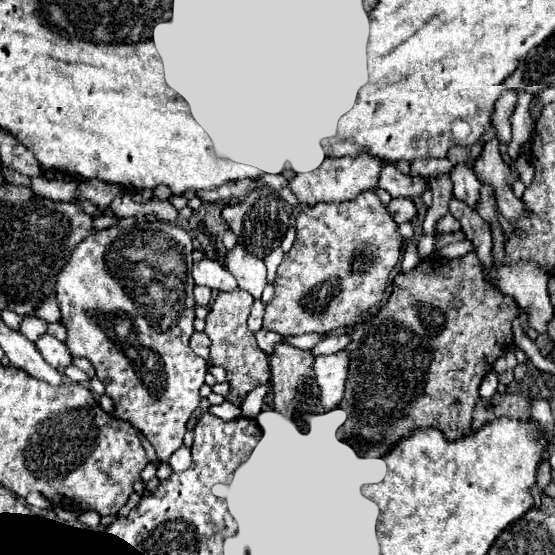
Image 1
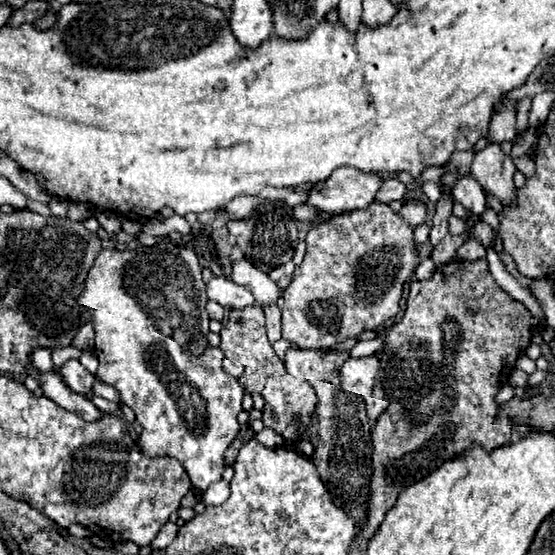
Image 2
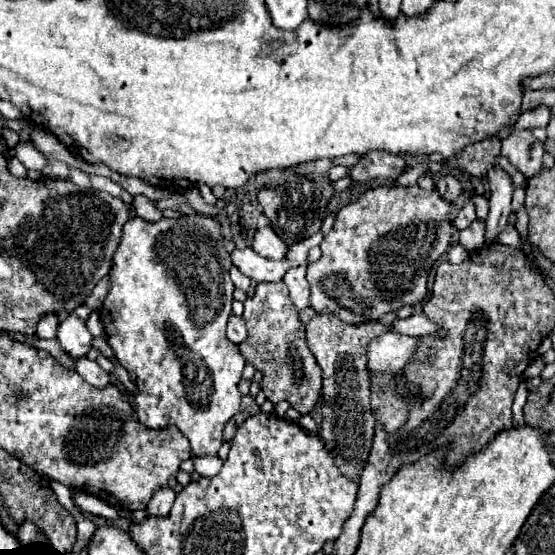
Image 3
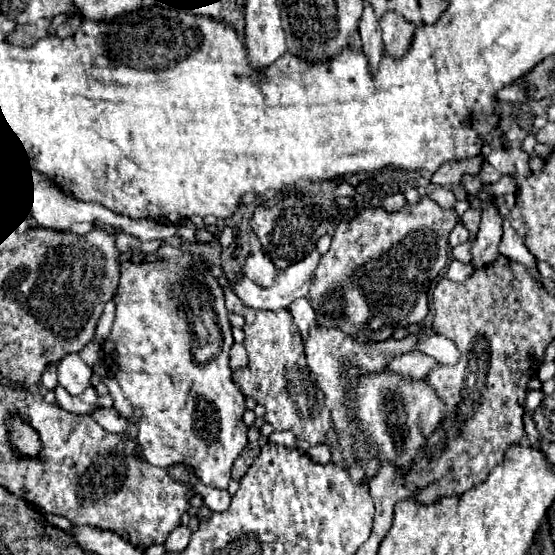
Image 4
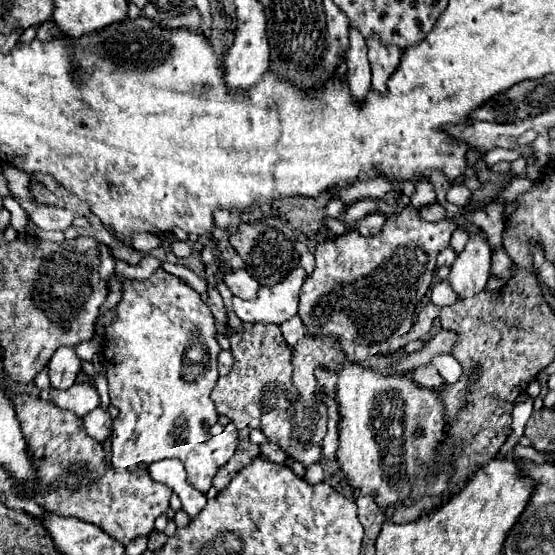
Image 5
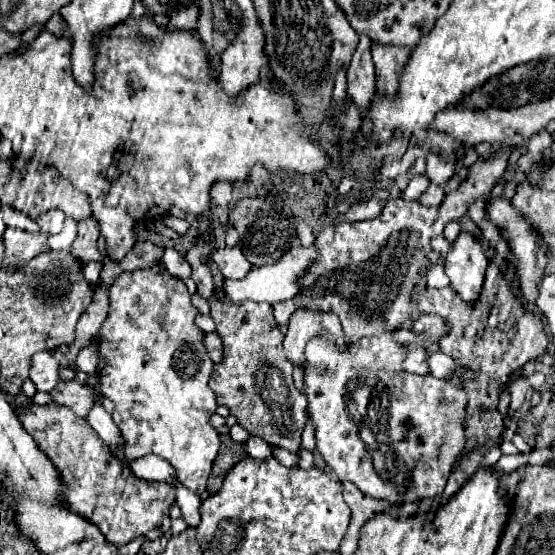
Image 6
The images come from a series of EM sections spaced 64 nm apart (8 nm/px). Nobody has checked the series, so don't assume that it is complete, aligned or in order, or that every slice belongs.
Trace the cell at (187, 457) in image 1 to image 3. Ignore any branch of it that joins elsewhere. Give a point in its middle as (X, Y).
(207, 466)

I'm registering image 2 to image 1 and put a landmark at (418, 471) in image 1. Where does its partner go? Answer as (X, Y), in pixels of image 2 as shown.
(464, 479)

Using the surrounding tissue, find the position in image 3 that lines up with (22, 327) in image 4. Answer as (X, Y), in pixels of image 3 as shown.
(21, 282)

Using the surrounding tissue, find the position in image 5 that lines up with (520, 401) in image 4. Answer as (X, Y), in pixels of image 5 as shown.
(510, 412)

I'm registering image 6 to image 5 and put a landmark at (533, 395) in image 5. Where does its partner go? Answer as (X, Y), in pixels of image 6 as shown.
(521, 389)

